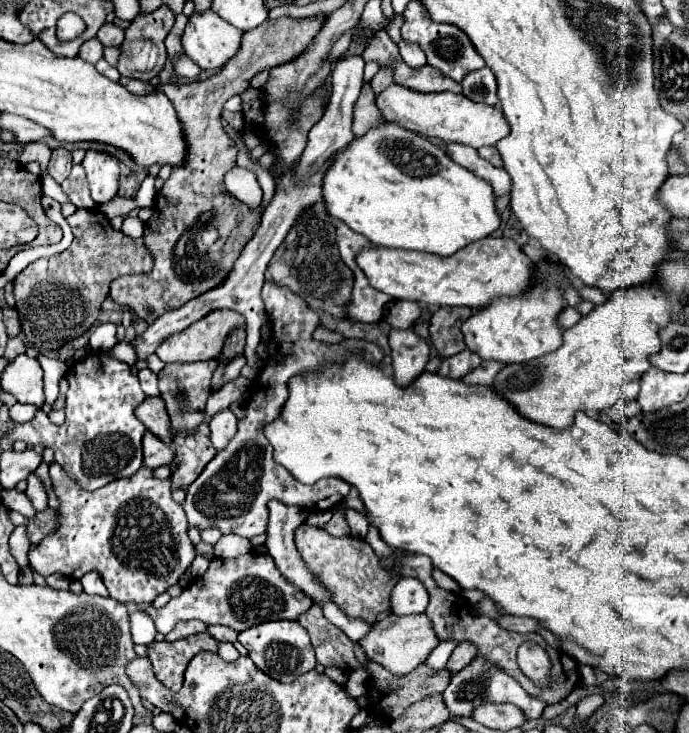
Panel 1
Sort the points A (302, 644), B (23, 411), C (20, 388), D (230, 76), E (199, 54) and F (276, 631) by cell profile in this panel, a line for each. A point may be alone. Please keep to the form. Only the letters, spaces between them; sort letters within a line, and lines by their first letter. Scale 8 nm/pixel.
A F
B
C
D
E

